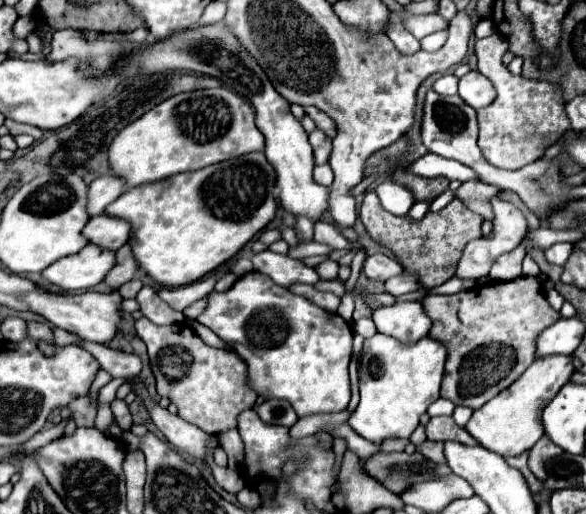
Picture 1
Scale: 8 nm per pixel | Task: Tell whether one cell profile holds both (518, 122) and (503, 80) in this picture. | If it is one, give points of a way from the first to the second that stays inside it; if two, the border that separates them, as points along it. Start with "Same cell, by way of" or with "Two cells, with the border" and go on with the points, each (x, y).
Same cell, by way of (511, 104)

